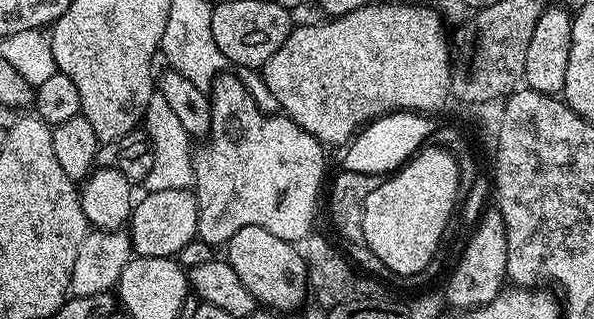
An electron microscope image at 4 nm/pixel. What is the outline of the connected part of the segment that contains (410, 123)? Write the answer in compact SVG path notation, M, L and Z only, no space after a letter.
M391 112L388 115L379 116L362 128L346 146L346 153L343 157L342 168L349 172L369 173L370 175L387 175L403 166L412 155L416 154L427 141L430 134L436 132L437 124L430 116L416 112Z

